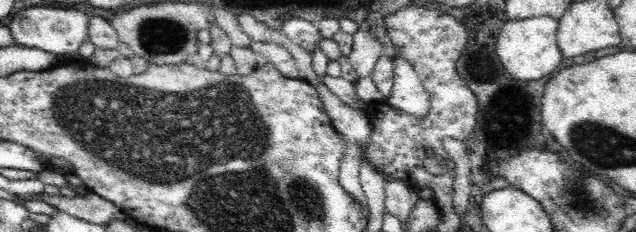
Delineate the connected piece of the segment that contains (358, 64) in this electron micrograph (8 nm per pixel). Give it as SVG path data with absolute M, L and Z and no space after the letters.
M359 29L352 36L352 51L348 55L358 77L368 77L373 71L377 57L383 53L380 42L370 33Z

